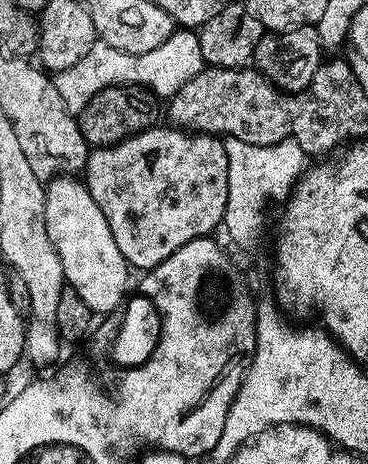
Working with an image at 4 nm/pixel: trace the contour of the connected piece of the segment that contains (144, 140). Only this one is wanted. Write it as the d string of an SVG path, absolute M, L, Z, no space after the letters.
M156 124L147 130L134 134L130 138L122 139L119 143L112 146L92 149L87 156L85 167L85 181L87 190L97 200L97 208L105 212L105 220L109 220L109 228L113 232L113 240L117 240L117 248L121 248L121 256L125 256L128 267L139 269L139 272L152 270L157 264L169 260L181 244L189 244L189 240L194 238L206 238L214 235L223 225L225 216L225 204L229 200L229 160L225 160L225 148L223 147L223 138L214 134L197 134L189 130L182 129L174 124Z

